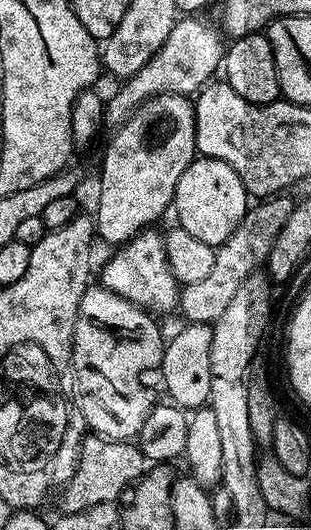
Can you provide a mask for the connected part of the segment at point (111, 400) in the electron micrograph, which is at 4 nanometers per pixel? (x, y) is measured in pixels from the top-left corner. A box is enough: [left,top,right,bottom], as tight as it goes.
[72,285,165,440]

